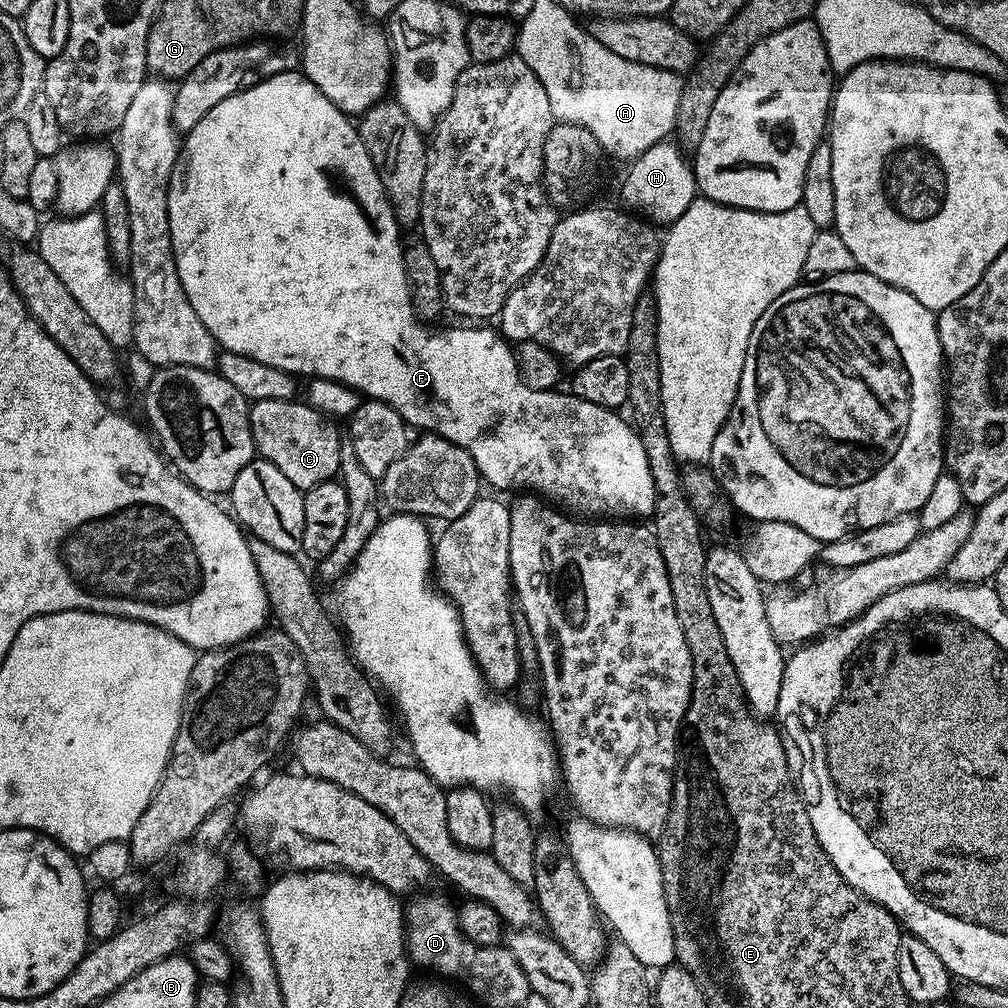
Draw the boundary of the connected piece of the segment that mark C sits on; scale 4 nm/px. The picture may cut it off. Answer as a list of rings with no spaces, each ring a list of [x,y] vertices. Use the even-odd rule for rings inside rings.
[[[295,400],[251,401],[248,417],[254,434],[257,453],[269,460],[294,486],[307,490],[322,482],[333,479],[340,471],[341,429],[336,429],[337,421],[324,415],[307,402]]]

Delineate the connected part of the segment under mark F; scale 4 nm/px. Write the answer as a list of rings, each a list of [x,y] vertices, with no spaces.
[[[289,70],[243,88],[241,92],[218,102],[218,106],[214,106],[214,110],[210,110],[210,114],[206,114],[206,118],[202,118],[202,122],[198,122],[198,126],[191,128],[183,137],[168,187],[170,238],[182,290],[186,290],[186,298],[190,298],[194,314],[202,318],[217,345],[223,351],[246,354],[246,358],[254,358],[254,362],[266,362],[266,366],[291,372],[297,378],[306,376],[334,380],[353,388],[364,398],[386,402],[398,410],[409,429],[420,428],[421,433],[432,433],[466,449],[487,487],[489,484],[492,488],[531,490],[580,518],[651,517],[656,510],[656,487],[654,476],[650,474],[650,460],[646,458],[642,438],[625,417],[625,421],[620,417],[619,411],[594,406],[594,402],[586,402],[567,391],[547,392],[526,386],[518,374],[513,345],[495,327],[472,326],[476,328],[465,330],[460,348],[440,348],[444,344],[443,338],[431,332],[428,329],[431,327],[414,310],[404,269],[402,229],[396,223],[396,215],[386,198],[382,178],[378,178],[378,170],[374,162],[370,162],[370,154],[366,154],[357,125],[348,120],[351,119],[346,113],[334,106],[334,102],[330,102],[330,98],[326,98],[326,94],[322,94],[322,90],[318,90],[318,86],[314,86],[307,76]]]

